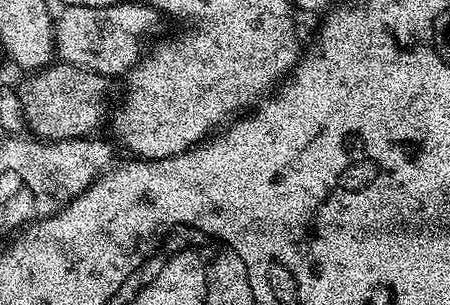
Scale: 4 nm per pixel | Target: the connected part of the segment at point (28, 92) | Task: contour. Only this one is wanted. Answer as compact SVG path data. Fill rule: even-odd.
M54 62L45 68L30 71L26 76L29 77L19 85L19 91L21 93L23 114L25 115L25 126L34 137L42 140L70 140L71 138L79 138L80 136L92 137L96 133L93 131L104 120L106 123L107 109L110 107L110 81L106 77L83 70L74 64L64 62Z

